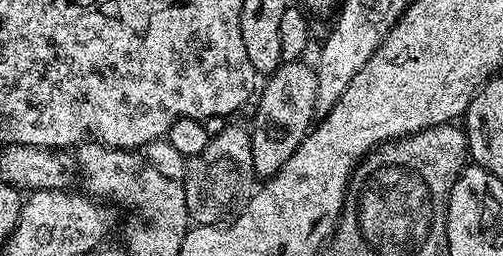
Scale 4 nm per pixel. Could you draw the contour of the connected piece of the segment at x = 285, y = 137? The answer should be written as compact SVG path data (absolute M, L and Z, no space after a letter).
M304 60L286 61L268 74L269 81L260 90L257 101L257 114L253 117L249 135L249 150L253 172L258 178L274 177L279 170L295 155L295 151L303 143L303 139L315 125L313 104L316 97L317 70L312 64L305 65Z

